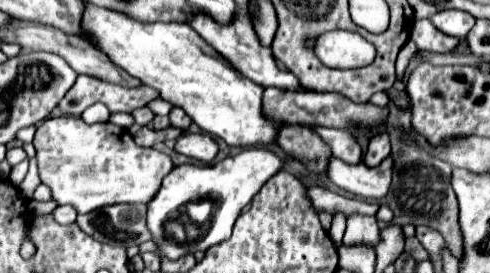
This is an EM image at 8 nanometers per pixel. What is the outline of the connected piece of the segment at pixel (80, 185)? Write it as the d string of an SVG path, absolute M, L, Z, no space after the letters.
M58 116L46 118L38 128L46 128L46 134L36 142L40 178L50 186L58 204L72 204L78 214L106 204L148 204L156 196L162 178L174 168L168 154L138 146L128 130L110 122L84 124L76 116Z

